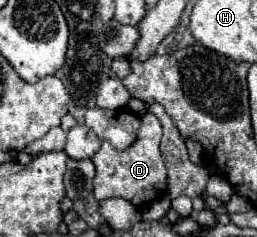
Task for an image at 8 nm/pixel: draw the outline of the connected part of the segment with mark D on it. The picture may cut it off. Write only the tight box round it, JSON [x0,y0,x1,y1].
[91,114,167,208]

